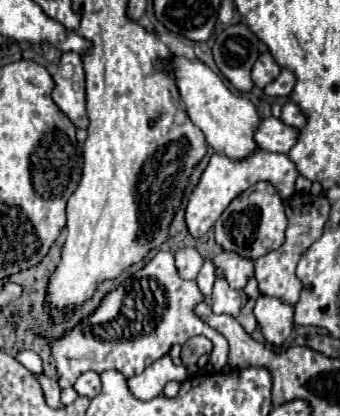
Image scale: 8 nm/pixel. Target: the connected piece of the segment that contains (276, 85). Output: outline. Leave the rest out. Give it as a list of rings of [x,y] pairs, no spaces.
[[[282,69],[282,73],[278,75],[278,79],[272,81],[270,85],[266,85],[264,93],[266,93],[268,97],[272,97],[272,99],[276,99],[276,97],[288,97],[288,95],[292,93],[294,85],[296,85],[294,73],[290,73],[288,69]]]

